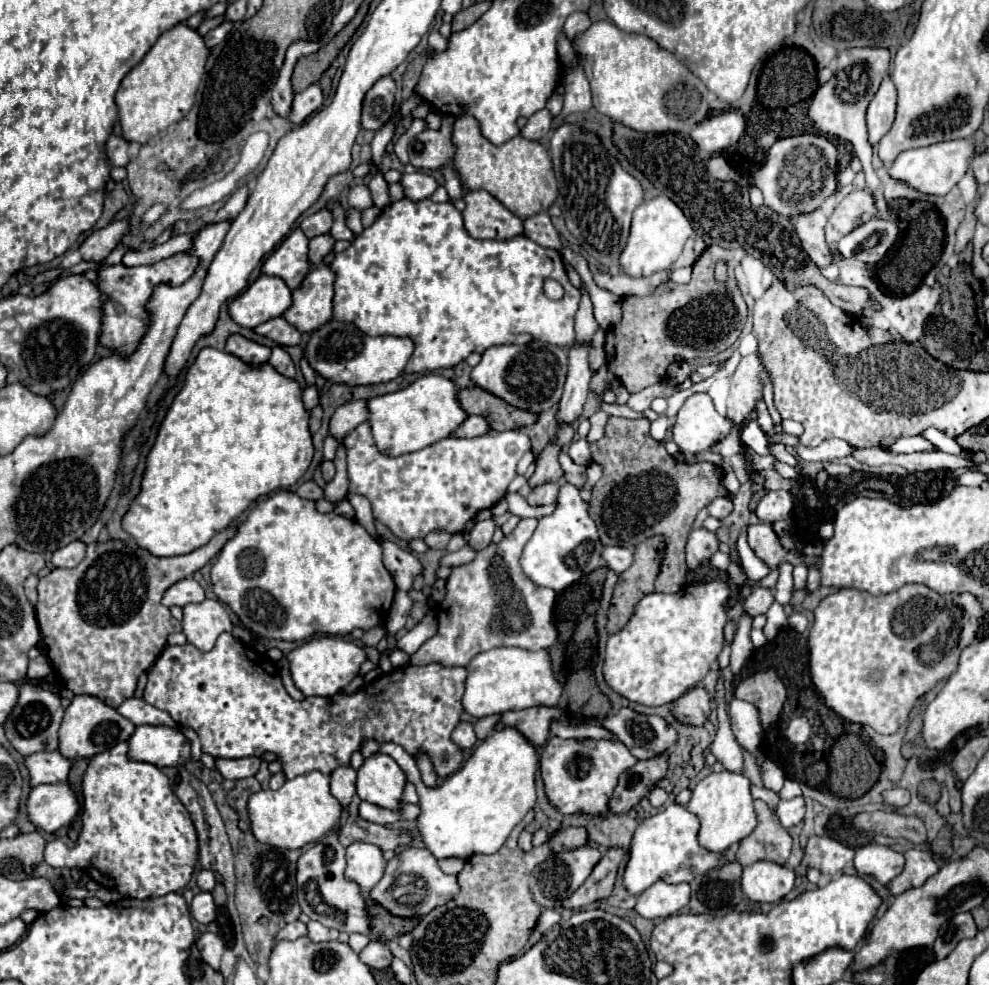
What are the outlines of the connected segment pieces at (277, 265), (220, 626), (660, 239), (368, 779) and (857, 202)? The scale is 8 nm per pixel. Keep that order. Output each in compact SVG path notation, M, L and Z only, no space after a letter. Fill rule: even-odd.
M300 228L292 230L262 266L262 274L282 278L290 290L298 288L308 272L308 238Z
M204 600L200 604L186 604L182 608L182 632L192 646L208 652L222 632L232 630L228 610L218 600Z
M656 196L648 202L642 202L632 216L630 236L626 242L626 248L622 250L618 258L618 266L624 274L632 278L640 276L652 276L660 270L666 270L682 252L686 240L694 234L690 222L686 220L684 212L668 198L668 196Z
M372 754L364 760L356 774L356 794L362 800L390 810L402 808L400 796L406 784L406 776L388 754Z
M852 192L848 194L832 212L828 218L824 232L826 242L836 244L846 232L852 232L858 224L864 224L866 220L878 216L878 210L874 206L874 198L870 192Z

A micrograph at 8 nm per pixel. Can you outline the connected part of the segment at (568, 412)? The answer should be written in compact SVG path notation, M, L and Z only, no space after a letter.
M582 344L578 348L568 350L570 370L568 370L568 380L564 384L562 398L558 402L556 428L564 424L572 426L582 414L582 408L588 396L588 384L592 378L592 372L588 368L588 350L590 350L590 344Z

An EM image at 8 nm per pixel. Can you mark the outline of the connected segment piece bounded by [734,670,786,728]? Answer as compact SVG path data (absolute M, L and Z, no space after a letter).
M764 670L744 678L736 686L734 696L746 702L752 702L758 708L762 728L770 728L778 720L778 714L786 700L786 688L776 676L776 672Z

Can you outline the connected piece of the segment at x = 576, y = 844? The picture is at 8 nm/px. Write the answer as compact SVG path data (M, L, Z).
M560 828L552 838L550 838L550 848L554 852L562 852L562 850L574 850L580 848L588 842L588 832L584 828Z

